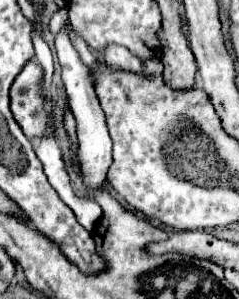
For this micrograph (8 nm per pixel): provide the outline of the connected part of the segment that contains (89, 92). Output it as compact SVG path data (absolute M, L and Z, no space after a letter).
M61 31L55 37L55 47L57 47L57 57L63 69L63 81L65 81L65 89L67 89L67 97L69 97L69 105L73 109L73 115L77 119L77 135L79 135L79 159L81 159L81 167L83 167L83 183L89 189L99 189L99 185L105 181L107 169L111 165L111 137L107 133L107 125L105 125L105 115L103 109L97 101L91 77L89 77L89 67L83 65L79 61L77 51L73 49L69 37L65 31Z

